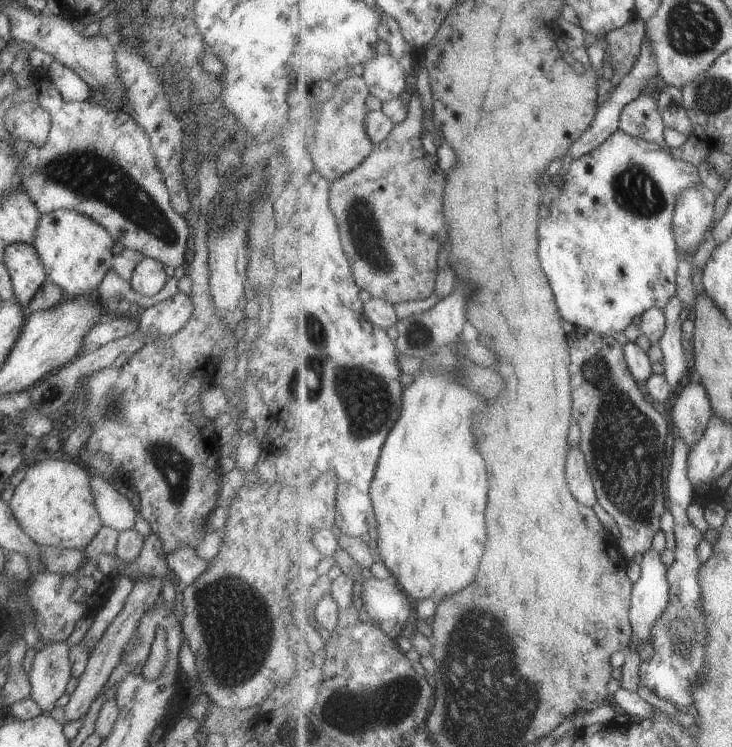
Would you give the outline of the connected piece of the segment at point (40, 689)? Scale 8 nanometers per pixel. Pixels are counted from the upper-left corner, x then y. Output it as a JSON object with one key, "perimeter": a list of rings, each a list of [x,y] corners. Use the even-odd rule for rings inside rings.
{"perimeter":[[[65,641],[39,645],[28,675],[30,699],[41,712],[49,713],[53,703],[65,692],[70,679],[70,660]]]}

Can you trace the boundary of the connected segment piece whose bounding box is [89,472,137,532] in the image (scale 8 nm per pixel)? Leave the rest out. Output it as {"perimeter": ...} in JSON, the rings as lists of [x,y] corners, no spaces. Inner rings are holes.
{"perimeter":[[[90,473],[89,486],[100,522],[113,530],[124,531],[133,528],[135,512],[126,497],[119,494],[111,485],[111,480]]]}

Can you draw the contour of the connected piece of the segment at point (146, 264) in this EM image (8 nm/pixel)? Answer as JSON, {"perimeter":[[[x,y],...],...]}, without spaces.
{"perimeter":[[[143,257],[135,265],[129,282],[137,294],[150,297],[163,288],[166,280],[165,266],[152,258]]]}

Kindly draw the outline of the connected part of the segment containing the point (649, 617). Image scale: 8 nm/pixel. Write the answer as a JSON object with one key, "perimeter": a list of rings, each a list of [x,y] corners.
{"perimeter":[[[649,549],[643,554],[643,559],[639,566],[641,568],[641,575],[634,582],[630,610],[630,619],[634,628],[631,649],[643,644],[643,642],[651,642],[651,638],[653,638],[651,630],[653,630],[655,622],[661,618],[661,614],[668,609],[672,602],[671,580],[668,578],[668,568],[663,564],[663,560],[661,560],[661,554],[653,549]]]}

